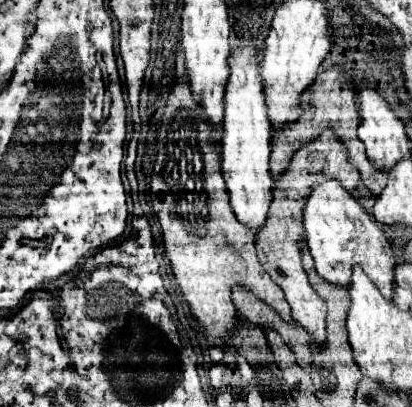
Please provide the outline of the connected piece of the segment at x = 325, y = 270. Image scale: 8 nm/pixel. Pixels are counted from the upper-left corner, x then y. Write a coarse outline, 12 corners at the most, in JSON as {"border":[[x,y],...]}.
{"border":[[336,179],[304,207],[316,271],[348,289],[360,265],[392,301],[394,251]]}

